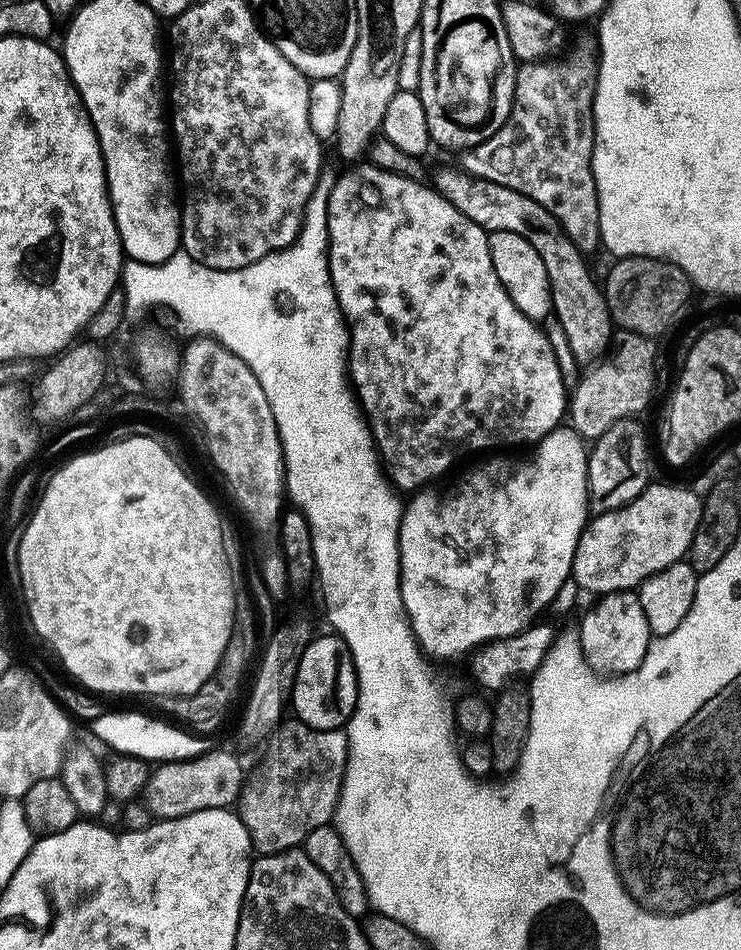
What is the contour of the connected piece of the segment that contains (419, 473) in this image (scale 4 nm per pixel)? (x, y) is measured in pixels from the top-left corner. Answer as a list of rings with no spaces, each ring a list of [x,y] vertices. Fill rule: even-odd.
[[[361,163],[359,166],[349,167],[352,168],[349,172],[344,172],[341,176],[337,175],[330,190],[330,198],[328,199],[328,269],[330,270],[330,278],[332,279],[332,289],[336,291],[336,301],[340,303],[340,311],[350,337],[348,341],[348,374],[350,383],[354,389],[354,395],[371,427],[379,455],[382,457],[383,463],[390,473],[391,483],[395,485],[397,489],[412,488],[411,490],[420,490],[425,486],[431,485],[428,483],[431,482],[432,476],[442,475],[459,456],[464,456],[467,452],[480,452],[483,448],[496,448],[492,450],[500,450],[503,449],[500,448],[503,444],[528,444],[527,446],[535,446],[540,443],[540,439],[543,436],[549,436],[555,428],[561,427],[563,420],[560,419],[562,419],[563,416],[565,419],[566,416],[564,376],[560,373],[560,364],[556,361],[555,354],[552,353],[548,345],[544,344],[541,336],[535,329],[537,327],[527,316],[524,316],[518,311],[510,298],[510,294],[502,286],[502,282],[494,270],[492,251],[488,245],[489,233],[485,232],[482,226],[470,222],[470,218],[466,218],[466,214],[462,214],[457,208],[450,206],[450,202],[446,202],[446,198],[439,196],[435,187],[428,186],[428,188],[423,188],[418,181],[411,180],[408,176],[399,176],[396,172],[387,172],[386,169],[375,168],[372,164],[363,164],[364,163]]]

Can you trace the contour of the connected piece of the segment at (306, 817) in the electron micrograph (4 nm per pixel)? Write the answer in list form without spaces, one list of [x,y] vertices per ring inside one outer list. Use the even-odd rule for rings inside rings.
[[[288,719],[268,737],[263,745],[264,757],[257,762],[253,772],[245,775],[238,795],[239,818],[252,839],[253,849],[260,854],[284,852],[288,848],[303,845],[304,839],[314,830],[325,827],[336,815],[340,785],[344,782],[344,767],[348,761],[347,731],[338,728],[318,730],[303,724],[301,720]]]

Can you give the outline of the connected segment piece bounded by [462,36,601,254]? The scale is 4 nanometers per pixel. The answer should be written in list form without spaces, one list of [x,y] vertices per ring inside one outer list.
[[[584,36],[570,48],[567,56],[574,58],[574,62],[565,62],[563,58],[541,58],[519,65],[516,74],[516,99],[508,120],[491,133],[492,137],[485,144],[478,145],[462,164],[473,176],[481,176],[510,190],[518,190],[541,204],[562,225],[564,233],[585,253],[591,254],[596,244],[598,248],[601,243],[600,203],[596,193],[596,179],[592,173],[592,151],[596,141],[592,107],[598,69],[597,41],[593,37],[591,40]]]

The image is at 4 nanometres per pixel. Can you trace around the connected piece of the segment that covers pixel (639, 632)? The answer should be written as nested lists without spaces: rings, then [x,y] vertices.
[[[635,591],[609,592],[601,595],[600,600],[578,623],[580,645],[584,651],[584,661],[592,667],[593,672],[605,677],[624,676],[646,658],[648,645],[654,637],[646,622],[642,602]]]

